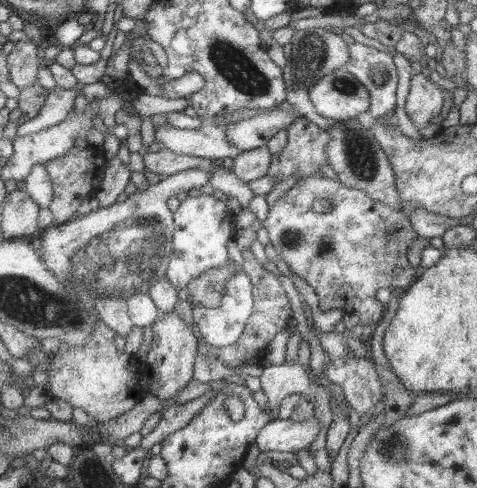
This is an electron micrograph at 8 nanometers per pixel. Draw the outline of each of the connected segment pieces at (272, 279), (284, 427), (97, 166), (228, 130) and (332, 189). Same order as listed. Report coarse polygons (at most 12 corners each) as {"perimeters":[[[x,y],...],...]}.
{"perimeters":[[[250,248],[246,271],[253,312],[237,343],[202,346],[232,367],[252,365],[286,328],[290,302],[280,278]],[[319,418],[273,419],[260,430],[258,451],[296,454],[320,432]],[[74,146],[44,163],[54,225],[96,195],[107,161],[100,147]],[[275,111],[224,129],[230,144],[251,151],[290,126],[299,113]],[[320,173],[263,227],[320,310],[377,325],[408,215]]]}

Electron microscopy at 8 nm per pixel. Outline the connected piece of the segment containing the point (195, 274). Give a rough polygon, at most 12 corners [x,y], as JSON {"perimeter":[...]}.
{"perimeter":[[190,193],[174,216],[166,273],[179,290],[226,265],[235,214]]}

